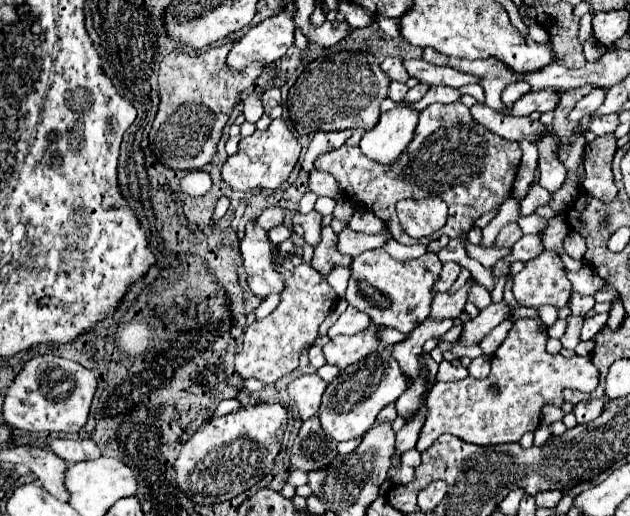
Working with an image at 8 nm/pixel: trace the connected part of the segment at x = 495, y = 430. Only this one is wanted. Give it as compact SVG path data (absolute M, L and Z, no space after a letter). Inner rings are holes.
M518 320L514 322L514 328L508 332L506 340L500 344L500 348L492 356L492 370L484 380L460 380L460 382L436 382L428 396L428 418L420 432L416 450L424 452L430 448L440 434L454 434L464 442L478 444L478 446L490 446L490 444L504 444L504 442L518 442L524 432L536 430L540 426L540 408L546 404L562 406L562 390L574 388L580 392L592 392L598 386L598 370L594 368L590 356L573 356L568 360L564 356L552 356L546 352L546 326L540 324L540 320Z

